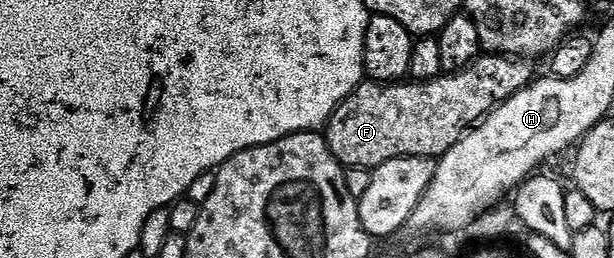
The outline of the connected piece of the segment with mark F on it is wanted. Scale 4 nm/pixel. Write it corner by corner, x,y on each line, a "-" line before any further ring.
481,54
465,70
418,82
364,82
327,121
329,150
344,169
376,169
398,156
443,156
483,117
533,80
530,59

